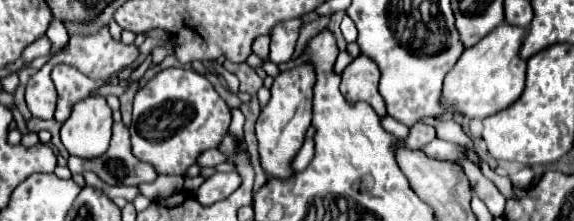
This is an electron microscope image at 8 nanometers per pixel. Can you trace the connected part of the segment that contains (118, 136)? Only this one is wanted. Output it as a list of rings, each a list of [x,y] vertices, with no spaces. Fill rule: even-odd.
[[[123,122],[113,124],[111,144],[103,156],[97,156],[95,160],[79,160],[71,156],[69,170],[79,172],[79,162],[81,170],[91,170],[109,186],[137,186],[141,182],[153,182],[157,178],[155,170],[149,164],[135,160],[131,154],[129,130]]]

